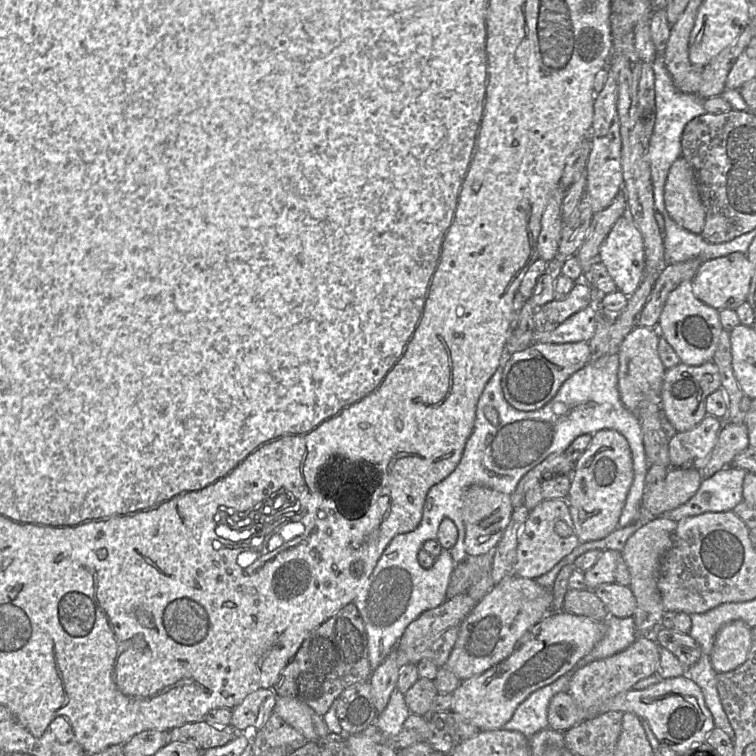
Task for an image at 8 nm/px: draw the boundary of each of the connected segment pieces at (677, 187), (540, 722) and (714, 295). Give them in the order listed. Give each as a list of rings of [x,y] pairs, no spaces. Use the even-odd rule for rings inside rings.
[[[683,156],[671,165],[664,185],[664,205],[671,219],[683,229],[700,235],[705,210],[692,167]]]
[[[571,673],[559,677],[553,683],[531,693],[516,708],[511,719],[502,727],[504,730],[519,731],[530,738],[548,728],[548,707],[554,695],[567,692]]]
[[[733,252],[723,257],[702,261],[693,277],[692,293],[702,303],[716,309],[735,310],[747,300],[753,267],[745,253]]]

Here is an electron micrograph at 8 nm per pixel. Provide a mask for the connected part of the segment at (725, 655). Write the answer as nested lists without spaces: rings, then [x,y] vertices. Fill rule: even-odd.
[[[741,620],[730,622],[720,629],[710,656],[716,673],[732,671],[745,662],[751,645],[751,629]]]

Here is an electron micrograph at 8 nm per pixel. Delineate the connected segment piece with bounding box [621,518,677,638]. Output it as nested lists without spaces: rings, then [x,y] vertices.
[[[656,518],[638,529],[626,542],[621,551],[630,573],[629,588],[636,599],[636,608],[632,615],[635,623],[636,638],[645,637],[648,631],[661,621],[664,606],[657,586],[660,561],[671,547],[677,522],[668,518]]]

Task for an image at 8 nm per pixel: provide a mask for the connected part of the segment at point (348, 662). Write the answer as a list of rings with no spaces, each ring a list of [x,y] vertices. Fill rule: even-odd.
[[[350,603],[303,641],[271,689],[277,696],[298,699],[323,716],[344,690],[356,683],[369,681],[372,672],[364,621],[355,604]]]

